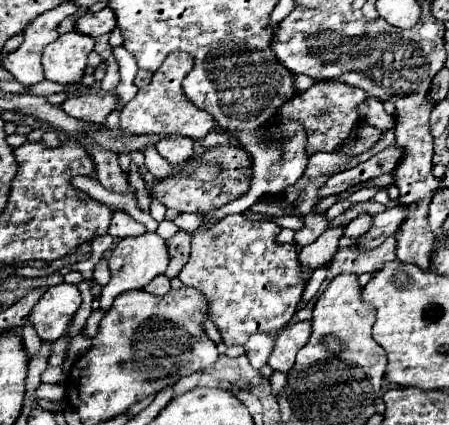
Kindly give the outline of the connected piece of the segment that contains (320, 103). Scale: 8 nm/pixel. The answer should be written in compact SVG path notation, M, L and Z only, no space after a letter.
M322 81L316 83L314 87L310 87L304 93L294 95L292 101L288 101L282 109L280 109L280 121L276 127L282 127L288 121L300 121L306 127L308 133L308 155L316 153L316 151L326 151L326 153L334 153L344 139L348 139L350 131L356 127L358 123L358 111L356 107L364 101L366 93L360 91L358 87L340 83L340 81Z

